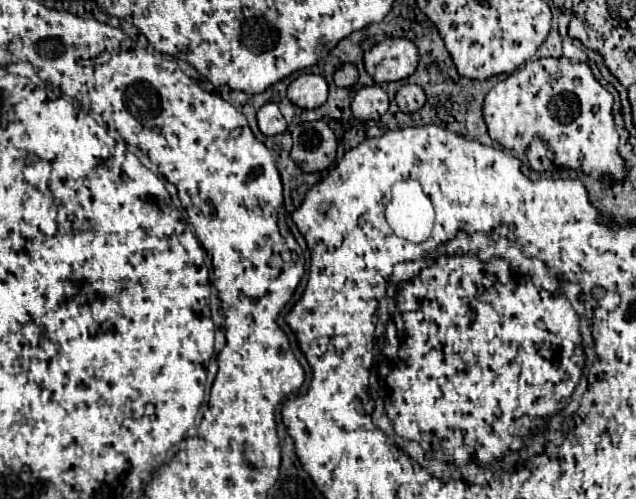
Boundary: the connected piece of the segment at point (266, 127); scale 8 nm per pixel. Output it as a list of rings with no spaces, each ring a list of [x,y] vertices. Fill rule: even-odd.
[[[266,103],[258,111],[258,127],[264,135],[278,135],[286,131],[286,119],[282,117],[276,103]]]

